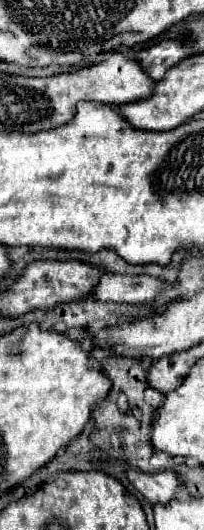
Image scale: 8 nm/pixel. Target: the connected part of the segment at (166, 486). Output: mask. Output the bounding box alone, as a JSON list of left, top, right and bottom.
[126,468,180,504]

